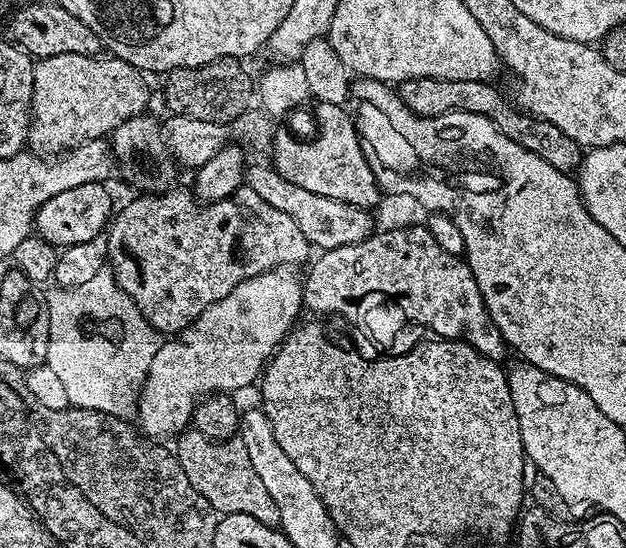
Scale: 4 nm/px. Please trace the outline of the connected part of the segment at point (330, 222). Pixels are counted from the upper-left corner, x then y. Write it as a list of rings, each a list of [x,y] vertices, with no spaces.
[[[248,165],[245,171],[245,184],[265,204],[273,204],[273,208],[285,212],[285,216],[293,216],[297,228],[305,232],[305,236],[311,242],[312,247],[320,251],[352,246],[358,242],[364,242],[373,233],[373,214],[371,210],[362,210],[353,204],[345,204],[341,200],[329,200],[329,196],[317,196],[317,192],[305,192],[305,188],[297,188],[285,176],[281,176],[275,170],[274,165],[267,166]]]

